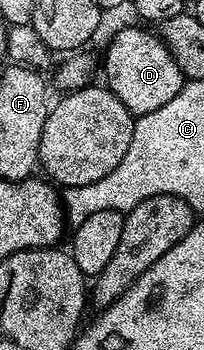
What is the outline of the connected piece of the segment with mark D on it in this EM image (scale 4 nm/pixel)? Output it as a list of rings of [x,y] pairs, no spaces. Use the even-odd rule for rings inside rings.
[[[143,26],[140,27],[124,27],[112,40],[108,43],[108,48],[104,51],[104,59],[102,55],[102,75],[106,80],[107,86],[118,97],[118,101],[122,101],[122,105],[126,105],[126,109],[133,117],[139,117],[146,113],[154,113],[154,109],[162,109],[162,105],[166,105],[166,101],[172,100],[185,85],[184,74],[180,72],[180,66],[174,61],[174,57],[168,51],[167,45],[161,40],[159,34],[152,35]]]

